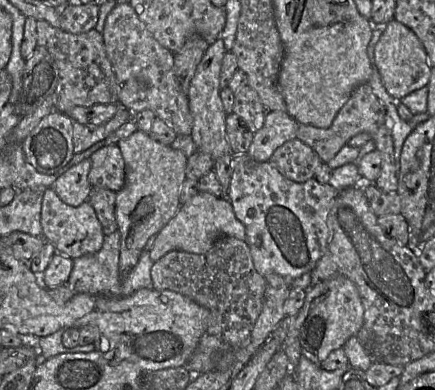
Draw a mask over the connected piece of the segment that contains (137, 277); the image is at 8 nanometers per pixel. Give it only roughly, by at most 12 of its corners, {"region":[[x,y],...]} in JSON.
{"region":[[120,232],[73,259],[74,295],[127,297],[154,289],[149,239],[130,273],[119,273]]}

